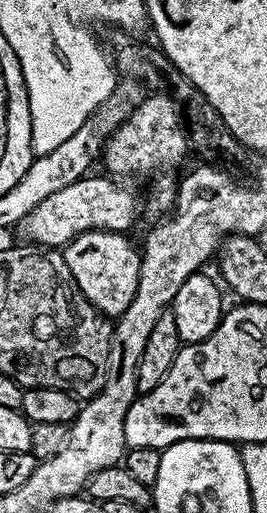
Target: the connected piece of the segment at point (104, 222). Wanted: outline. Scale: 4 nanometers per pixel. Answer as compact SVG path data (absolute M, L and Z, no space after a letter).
M77 177L74 182L44 198L24 219L24 226L26 225L29 235L33 238L31 240L49 249L62 249L74 236L86 231L108 230L124 233L130 230L128 228L133 225L136 217L136 197L130 188L118 184L121 182L106 177Z

